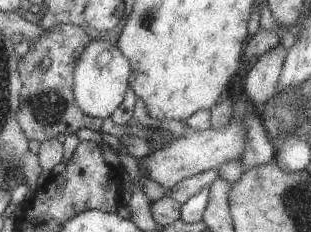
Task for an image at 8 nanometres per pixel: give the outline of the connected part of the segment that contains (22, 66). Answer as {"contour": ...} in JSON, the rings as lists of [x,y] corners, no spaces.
{"contour":[[[58,24],[45,29],[36,39],[29,42],[27,54],[20,56],[18,73],[22,80],[20,105],[16,117],[24,135],[31,141],[43,142],[55,139],[58,134],[68,136],[81,128],[101,131],[103,119],[89,116],[74,97],[74,72],[90,36],[74,24]]]}

